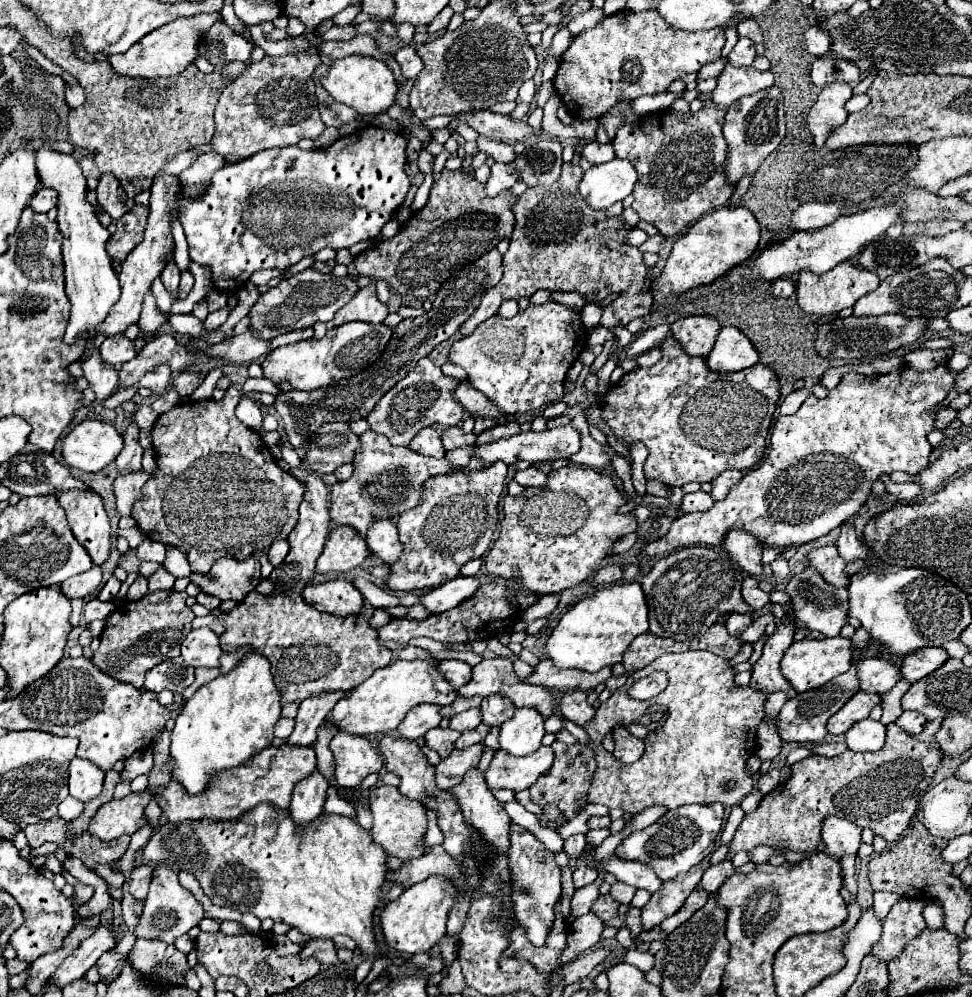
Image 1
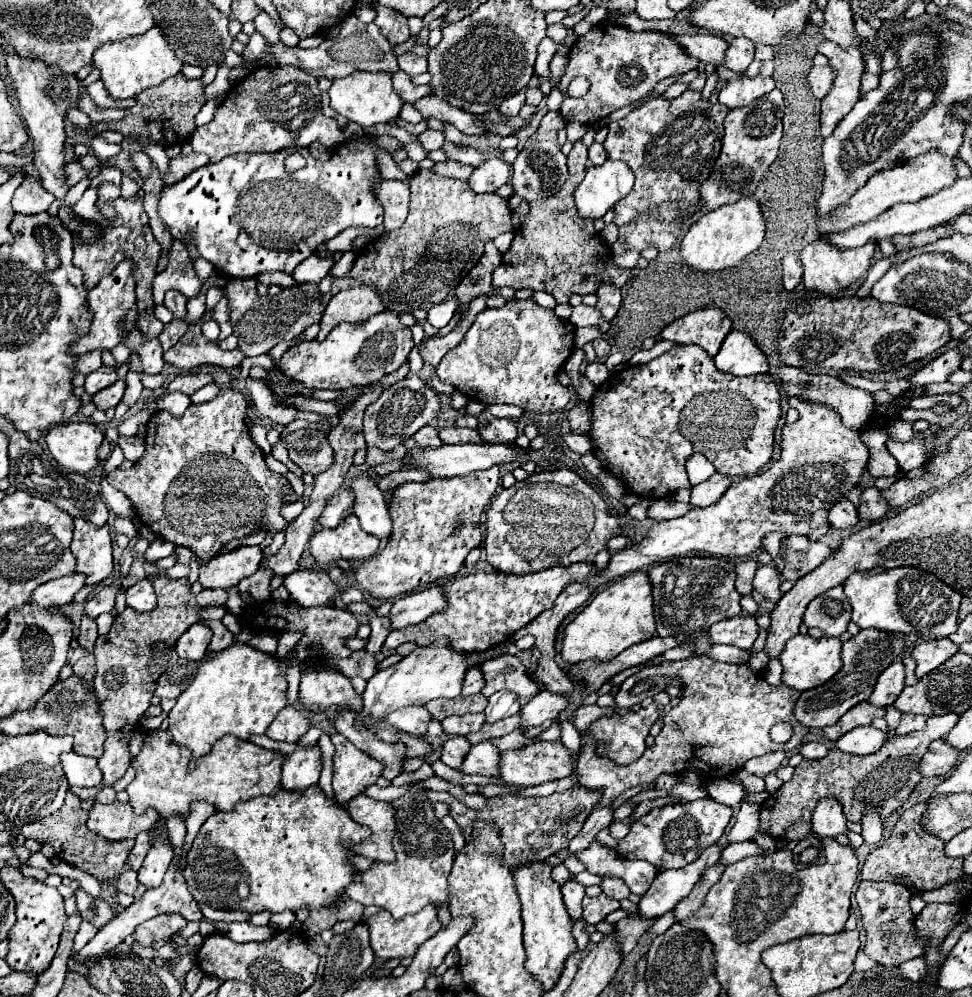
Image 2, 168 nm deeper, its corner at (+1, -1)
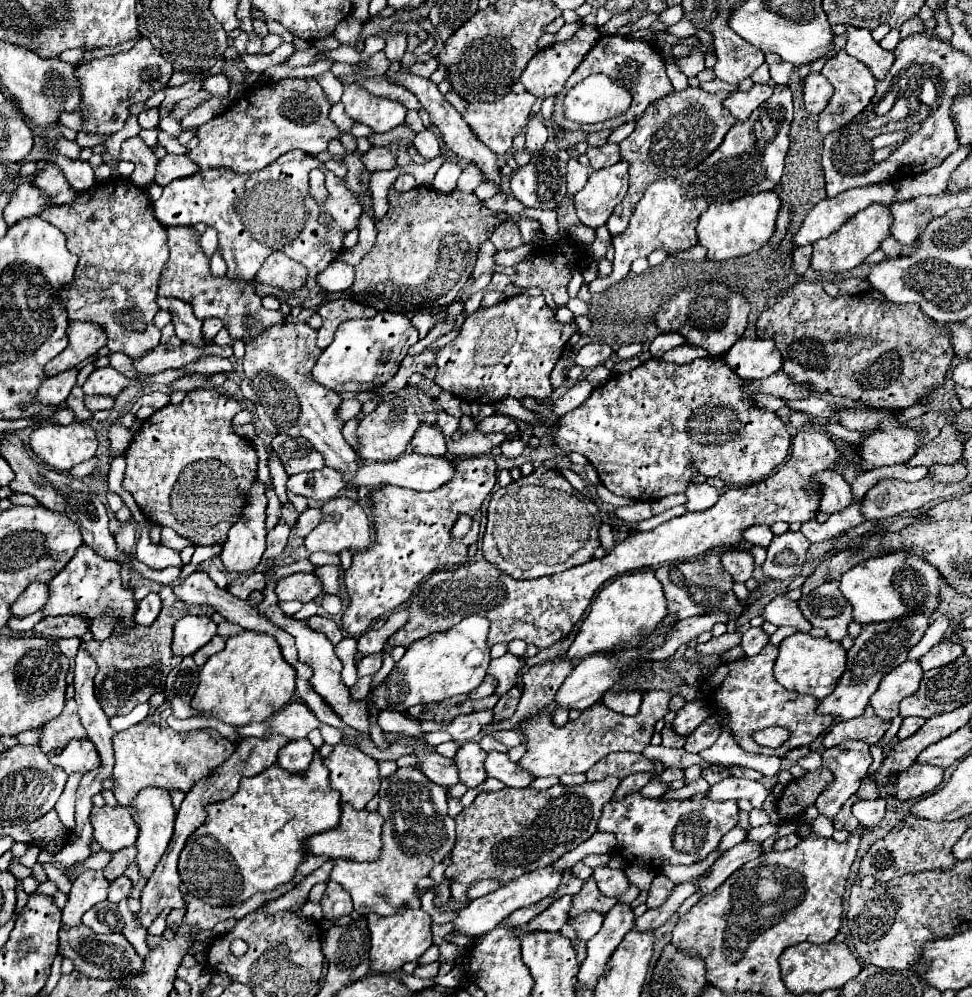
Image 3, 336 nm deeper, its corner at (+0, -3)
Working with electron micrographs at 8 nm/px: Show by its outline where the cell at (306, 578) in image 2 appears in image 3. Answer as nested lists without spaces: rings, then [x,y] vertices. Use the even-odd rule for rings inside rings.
[[[296,572],[286,578],[280,578],[276,584],[276,596],[278,602],[284,600],[300,600],[310,602],[322,594],[322,584],[314,574],[308,572]]]

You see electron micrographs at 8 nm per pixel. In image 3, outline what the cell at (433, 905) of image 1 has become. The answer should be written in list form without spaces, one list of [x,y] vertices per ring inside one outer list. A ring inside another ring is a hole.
[[[408,908],[404,914],[394,916],[378,916],[368,914],[368,928],[370,928],[370,970],[378,974],[390,974],[400,970],[406,962],[418,960],[430,946],[432,946],[432,932],[430,932],[432,918],[424,910]]]

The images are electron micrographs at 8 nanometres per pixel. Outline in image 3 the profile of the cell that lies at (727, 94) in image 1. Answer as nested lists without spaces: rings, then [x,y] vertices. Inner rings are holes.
[[[754,84],[750,92],[740,92],[740,90],[738,90],[738,92],[730,94],[730,96],[726,98],[724,106],[730,110],[730,114],[732,114],[736,120],[744,122],[744,120],[748,120],[748,116],[750,116],[766,98],[770,98],[770,94],[772,94],[772,88],[770,88],[770,86],[766,86],[766,84]]]

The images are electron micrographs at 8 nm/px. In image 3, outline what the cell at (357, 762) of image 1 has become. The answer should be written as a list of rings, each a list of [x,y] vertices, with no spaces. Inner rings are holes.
[[[350,744],[334,746],[332,754],[324,758],[330,770],[330,786],[340,792],[340,802],[362,810],[380,788],[378,762]]]

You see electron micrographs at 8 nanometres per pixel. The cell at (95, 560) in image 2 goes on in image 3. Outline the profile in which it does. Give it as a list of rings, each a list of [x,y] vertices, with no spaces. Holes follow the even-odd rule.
[[[86,544],[78,548],[74,558],[66,564],[62,572],[58,572],[48,582],[48,600],[42,606],[42,616],[82,616],[88,622],[92,622],[98,616],[110,616],[114,620],[114,628],[122,624],[124,630],[130,630],[136,626],[134,612],[136,612],[136,600],[132,600],[132,592],[122,586],[120,578],[120,566],[118,562],[106,562],[106,558],[98,558],[94,550],[90,550]]]

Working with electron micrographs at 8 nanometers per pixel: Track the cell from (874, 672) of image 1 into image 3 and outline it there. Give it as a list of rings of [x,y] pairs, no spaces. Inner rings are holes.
[[[906,660],[902,666],[894,668],[890,674],[886,674],[878,686],[878,690],[870,698],[870,706],[882,720],[892,720],[898,716],[898,704],[912,696],[918,690],[920,678],[924,670],[920,668],[920,662]]]

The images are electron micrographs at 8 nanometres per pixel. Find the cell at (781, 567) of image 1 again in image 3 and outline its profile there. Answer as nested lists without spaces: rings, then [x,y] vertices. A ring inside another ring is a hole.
[[[750,526],[750,528],[746,528],[746,530],[742,532],[742,538],[744,538],[746,542],[758,544],[758,546],[764,546],[764,548],[770,544],[772,536],[774,536],[774,534],[770,532],[768,526]]]

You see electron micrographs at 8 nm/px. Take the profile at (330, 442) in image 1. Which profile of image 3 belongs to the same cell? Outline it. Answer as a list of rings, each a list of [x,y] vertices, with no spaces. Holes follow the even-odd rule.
[[[278,434],[270,446],[290,476],[298,472],[322,470],[324,466],[322,456],[314,450],[314,446],[310,446],[310,442],[306,442],[306,438],[290,438],[286,434]]]

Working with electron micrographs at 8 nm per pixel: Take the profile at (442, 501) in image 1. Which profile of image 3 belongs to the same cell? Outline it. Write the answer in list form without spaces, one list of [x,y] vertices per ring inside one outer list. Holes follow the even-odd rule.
[[[452,456],[456,474],[446,486],[432,490],[432,492],[418,492],[410,488],[398,488],[398,486],[380,486],[370,492],[372,500],[372,514],[374,514],[374,546],[368,546],[364,552],[358,552],[352,556],[352,566],[344,572],[344,588],[346,594],[350,596],[350,606],[342,614],[342,630],[356,638],[362,634],[370,622],[382,618],[384,614],[390,614],[398,606],[402,606],[414,592],[414,588],[426,580],[434,570],[446,568],[446,566],[460,566],[468,560],[468,544],[476,542],[478,536],[478,524],[480,524],[480,506],[486,500],[486,496],[492,492],[496,484],[496,464],[490,456]],[[460,514],[466,514],[472,518],[470,532],[456,540],[452,538],[452,526],[460,518]]]

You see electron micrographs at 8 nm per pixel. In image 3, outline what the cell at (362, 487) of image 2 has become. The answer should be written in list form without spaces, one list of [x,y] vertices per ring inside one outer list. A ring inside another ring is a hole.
[[[276,324],[260,332],[256,338],[246,340],[244,346],[244,380],[240,388],[242,394],[256,406],[256,414],[264,430],[306,438],[322,454],[326,466],[336,466],[342,474],[346,474],[346,482],[350,482],[350,474],[358,468],[358,456],[342,436],[344,422],[338,418],[342,398],[312,378],[312,368],[322,354],[316,346],[316,330],[308,324]]]

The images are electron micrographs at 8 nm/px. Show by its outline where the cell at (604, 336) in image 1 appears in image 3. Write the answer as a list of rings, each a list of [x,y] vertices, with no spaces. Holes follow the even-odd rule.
[[[586,344],[582,350],[574,354],[574,364],[590,370],[590,368],[596,368],[598,364],[604,364],[612,352],[614,350],[604,344]]]

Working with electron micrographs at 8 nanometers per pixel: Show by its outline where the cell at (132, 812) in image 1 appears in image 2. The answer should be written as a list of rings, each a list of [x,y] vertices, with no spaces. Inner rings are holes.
[[[95,802],[89,810],[87,826],[105,840],[125,840],[135,838],[143,830],[151,830],[157,820],[159,814],[155,812],[155,808],[147,808],[143,814],[135,814],[129,802]]]

